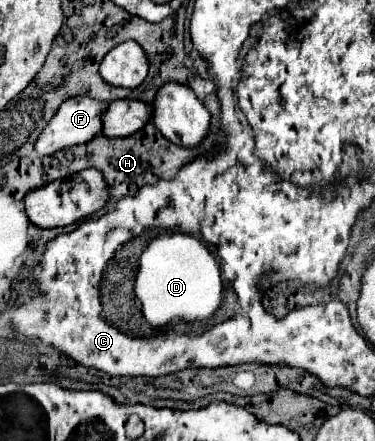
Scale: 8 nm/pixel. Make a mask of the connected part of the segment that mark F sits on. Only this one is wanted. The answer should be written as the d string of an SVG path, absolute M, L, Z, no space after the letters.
M88 96L68 98L50 124L42 130L36 152L50 156L58 150L86 144L102 132L102 116L108 110L108 102L92 100Z

